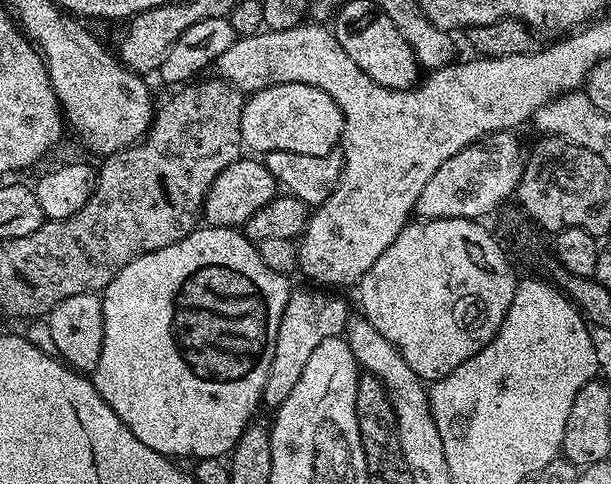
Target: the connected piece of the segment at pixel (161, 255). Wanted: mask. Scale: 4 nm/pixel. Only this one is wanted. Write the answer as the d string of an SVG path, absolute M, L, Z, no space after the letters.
M196 227L181 242L173 242L173 246L165 246L161 250L153 250L125 266L113 282L101 293L103 301L103 321L105 322L105 338L101 346L101 358L93 373L93 383L101 398L107 405L149 446L149 450L157 450L162 456L178 458L187 456L204 460L210 456L226 457L235 443L241 438L243 429L252 423L254 414L261 408L265 378L269 378L269 366L273 362L273 350L277 346L277 326L281 326L281 314L285 310L285 302L293 291L288 277L277 274L261 262L258 247L234 228Z

